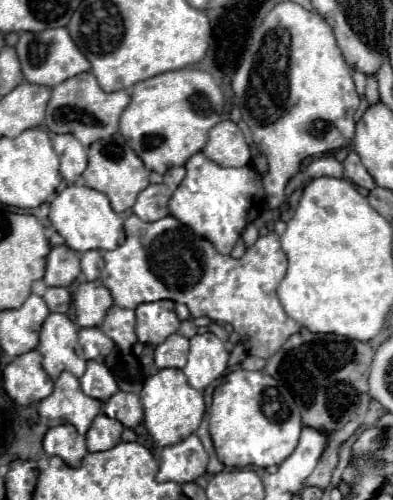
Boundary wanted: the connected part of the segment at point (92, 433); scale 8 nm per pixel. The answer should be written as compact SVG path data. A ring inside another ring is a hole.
M100 413L92 421L92 427L86 433L86 447L90 451L106 451L106 449L112 449L114 445L120 443L122 431L124 431L124 425L120 421L110 419L108 415Z

